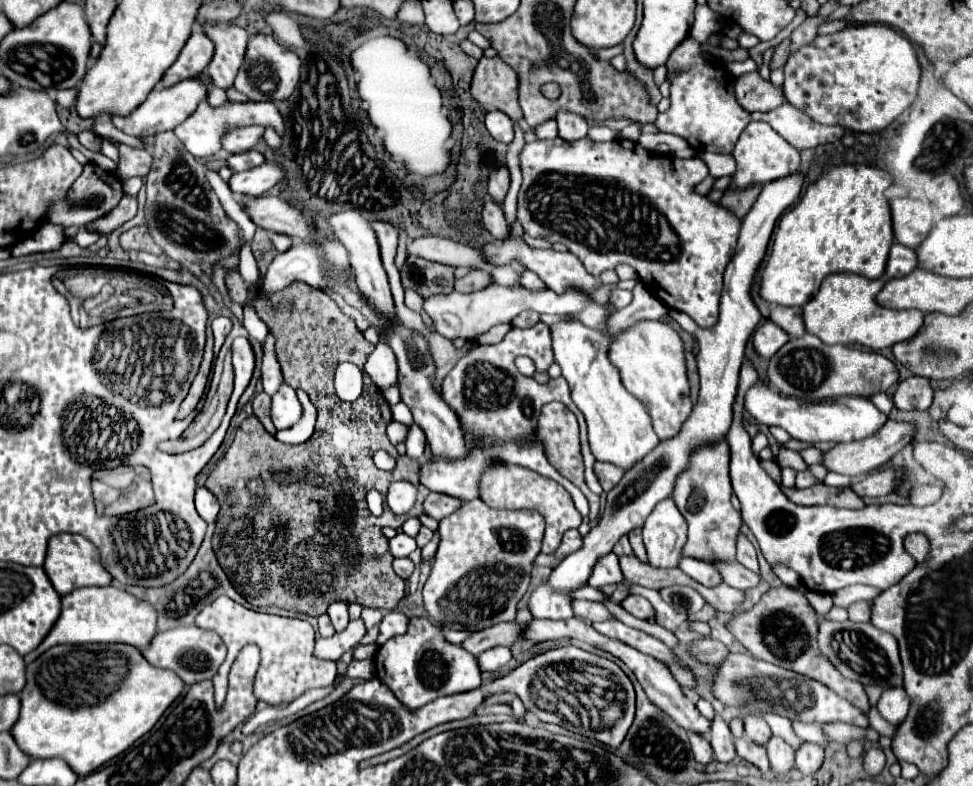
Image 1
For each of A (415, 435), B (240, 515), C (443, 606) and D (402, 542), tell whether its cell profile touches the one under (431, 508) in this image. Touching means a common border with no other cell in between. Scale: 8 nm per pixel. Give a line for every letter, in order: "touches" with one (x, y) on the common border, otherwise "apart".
A: apart
B: touches (424, 501)
C: touches (453, 512)
D: apart

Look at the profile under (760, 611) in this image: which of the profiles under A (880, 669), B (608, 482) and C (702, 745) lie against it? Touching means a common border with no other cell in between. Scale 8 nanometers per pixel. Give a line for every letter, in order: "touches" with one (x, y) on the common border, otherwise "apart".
A: touches (829, 661)
B: apart
C: apart

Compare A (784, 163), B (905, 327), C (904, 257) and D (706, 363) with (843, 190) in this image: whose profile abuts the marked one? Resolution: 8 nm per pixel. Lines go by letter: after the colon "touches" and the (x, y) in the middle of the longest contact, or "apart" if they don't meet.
A: apart
B: touches (842, 271)
C: touches (887, 258)
D: touches (783, 212)

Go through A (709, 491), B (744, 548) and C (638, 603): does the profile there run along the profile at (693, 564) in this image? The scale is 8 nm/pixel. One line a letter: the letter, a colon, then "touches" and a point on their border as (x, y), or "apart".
A: touches (698, 558)
B: apart
C: apart

